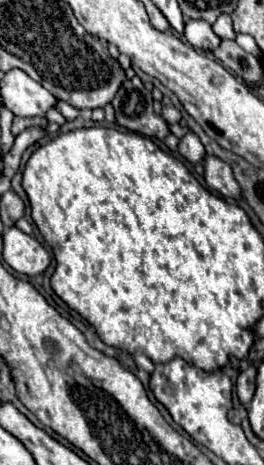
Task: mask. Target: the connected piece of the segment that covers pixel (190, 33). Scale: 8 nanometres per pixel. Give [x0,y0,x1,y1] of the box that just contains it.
[183,16,219,50]

